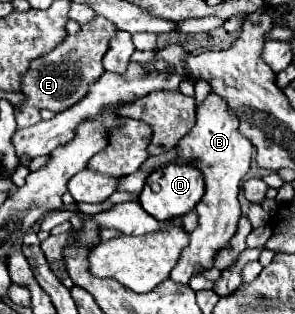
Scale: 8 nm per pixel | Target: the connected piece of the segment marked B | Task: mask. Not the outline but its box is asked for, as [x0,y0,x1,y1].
[170,93,252,285]

